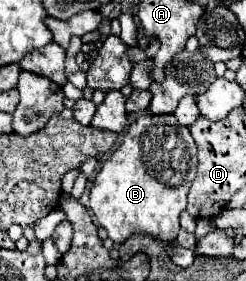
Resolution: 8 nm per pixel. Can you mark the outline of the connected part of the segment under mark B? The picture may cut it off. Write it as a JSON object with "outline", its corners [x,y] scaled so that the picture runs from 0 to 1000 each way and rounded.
{"outline":[[[577,409],[577,416],[545,423],[545,431],[520,445],[520,466],[512,466],[512,480],[504,480],[496,516],[423,573],[407,616],[390,616],[390,630],[382,630],[382,644],[374,644],[374,673],[366,673],[366,744],[374,744],[382,772],[398,779],[407,808],[423,808],[423,815],[439,822],[439,843],[447,843],[463,865],[504,865],[520,843],[537,843],[537,836],[553,836],[553,829],[569,829],[569,836],[618,836],[618,843],[642,843],[642,851],[659,851],[659,858],[675,865],[675,858],[715,851],[715,836],[724,836],[724,815],[732,815],[732,758],[756,744],[756,722],[764,722],[756,701],[764,701],[764,680],[772,680],[772,658],[780,658],[789,630],[797,630],[797,509],[789,509],[789,495],[780,495],[764,452],[732,445],[732,438],[707,423],[707,409]]]}

